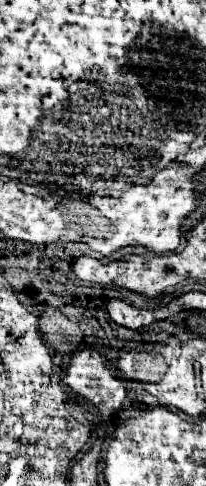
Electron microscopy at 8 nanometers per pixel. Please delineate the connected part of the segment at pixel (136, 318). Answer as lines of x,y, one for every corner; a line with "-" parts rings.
120,298
108,300
106,310
108,310
108,316
112,318
112,322
116,322
118,326
130,328
130,330
138,330
138,328
148,326
154,320
158,320
156,312
152,312
152,310
136,310
130,304
122,302

